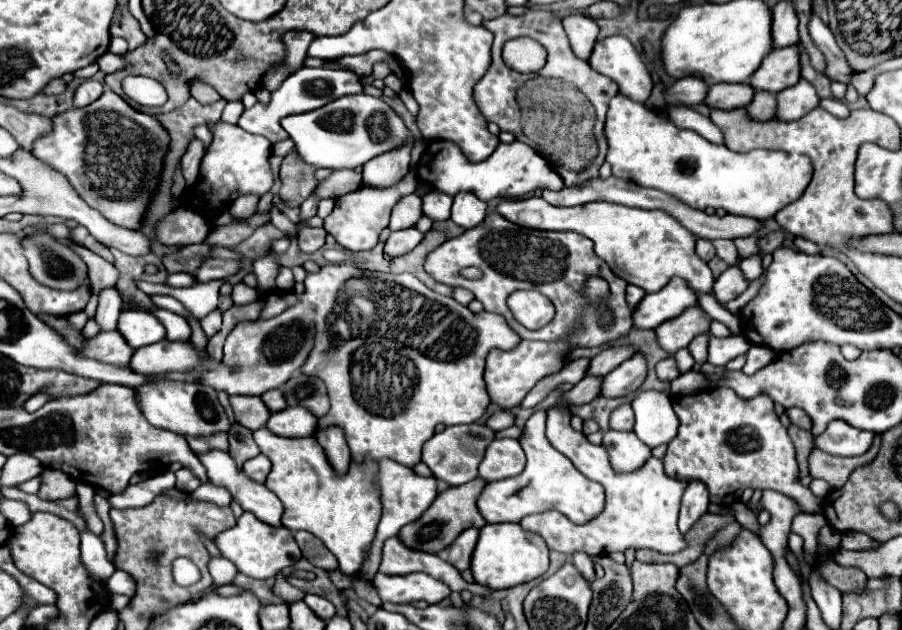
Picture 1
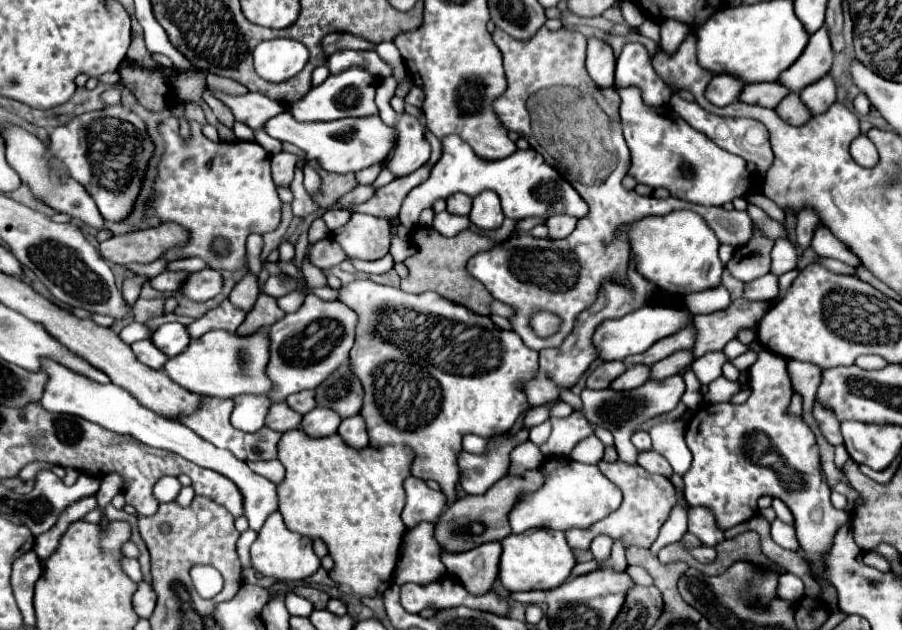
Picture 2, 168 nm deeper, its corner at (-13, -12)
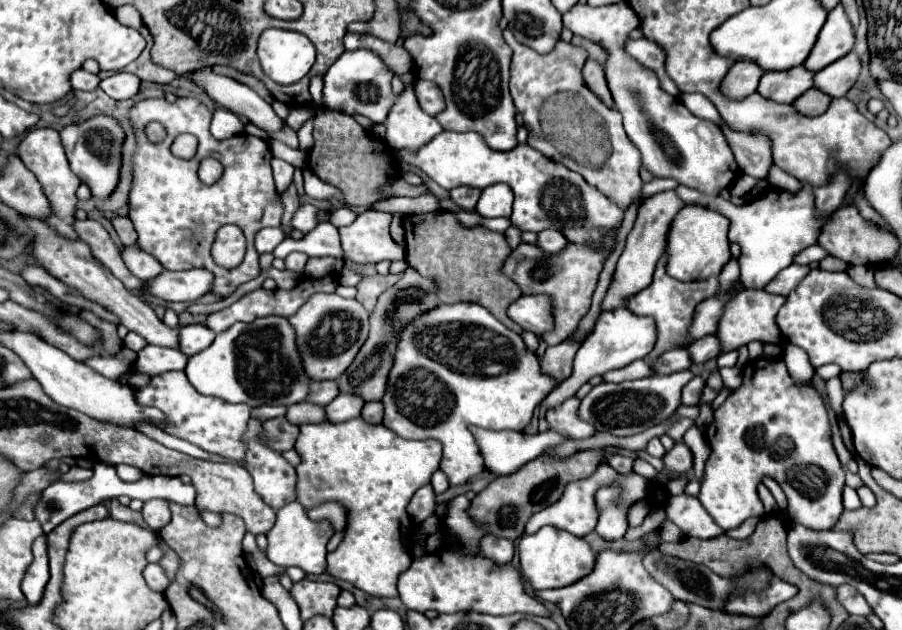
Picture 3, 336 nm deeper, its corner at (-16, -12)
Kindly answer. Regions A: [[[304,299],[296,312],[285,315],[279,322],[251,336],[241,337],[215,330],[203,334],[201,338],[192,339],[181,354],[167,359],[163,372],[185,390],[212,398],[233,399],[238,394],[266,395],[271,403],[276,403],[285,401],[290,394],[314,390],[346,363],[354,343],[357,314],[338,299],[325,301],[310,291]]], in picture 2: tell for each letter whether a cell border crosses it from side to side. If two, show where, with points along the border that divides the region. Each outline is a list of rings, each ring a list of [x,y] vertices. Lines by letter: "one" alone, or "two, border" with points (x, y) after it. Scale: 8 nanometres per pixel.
A: two, border (265, 330), (268, 341), (265, 375), (270, 382), (270, 390), (265, 394)

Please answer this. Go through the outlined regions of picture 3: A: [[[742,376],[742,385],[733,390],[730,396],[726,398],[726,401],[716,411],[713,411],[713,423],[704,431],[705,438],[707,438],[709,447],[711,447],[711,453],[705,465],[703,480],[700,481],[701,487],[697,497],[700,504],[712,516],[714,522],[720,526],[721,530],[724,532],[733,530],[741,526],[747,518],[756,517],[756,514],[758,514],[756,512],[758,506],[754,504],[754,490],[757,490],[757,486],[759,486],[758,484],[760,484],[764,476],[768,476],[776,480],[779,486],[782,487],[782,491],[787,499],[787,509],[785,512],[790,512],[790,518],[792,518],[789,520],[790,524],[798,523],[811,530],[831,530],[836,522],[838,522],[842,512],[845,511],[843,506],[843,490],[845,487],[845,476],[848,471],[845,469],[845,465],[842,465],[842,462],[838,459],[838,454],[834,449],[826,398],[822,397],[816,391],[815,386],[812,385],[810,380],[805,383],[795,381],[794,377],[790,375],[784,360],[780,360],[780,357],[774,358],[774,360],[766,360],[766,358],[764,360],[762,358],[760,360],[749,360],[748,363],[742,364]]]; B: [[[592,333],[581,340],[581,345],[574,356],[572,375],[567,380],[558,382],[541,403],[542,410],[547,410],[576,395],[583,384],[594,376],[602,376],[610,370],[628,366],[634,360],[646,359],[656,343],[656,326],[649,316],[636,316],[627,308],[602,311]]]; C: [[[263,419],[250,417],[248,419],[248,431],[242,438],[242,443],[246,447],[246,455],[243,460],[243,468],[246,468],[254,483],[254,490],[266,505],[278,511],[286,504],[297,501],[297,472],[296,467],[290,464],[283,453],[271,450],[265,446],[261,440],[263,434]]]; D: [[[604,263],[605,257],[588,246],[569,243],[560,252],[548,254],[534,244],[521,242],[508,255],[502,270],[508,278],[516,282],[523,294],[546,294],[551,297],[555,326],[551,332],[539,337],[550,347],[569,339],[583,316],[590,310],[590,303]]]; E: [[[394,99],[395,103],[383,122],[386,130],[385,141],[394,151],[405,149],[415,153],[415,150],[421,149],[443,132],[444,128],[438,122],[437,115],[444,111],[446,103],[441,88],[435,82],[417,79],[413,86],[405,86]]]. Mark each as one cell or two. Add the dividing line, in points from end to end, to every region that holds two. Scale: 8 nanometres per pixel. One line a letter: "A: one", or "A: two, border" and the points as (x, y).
A: one
B: one
C: one
D: one
E: two, border (414, 85), (415, 96), (419, 106), (429, 115), (436, 117)

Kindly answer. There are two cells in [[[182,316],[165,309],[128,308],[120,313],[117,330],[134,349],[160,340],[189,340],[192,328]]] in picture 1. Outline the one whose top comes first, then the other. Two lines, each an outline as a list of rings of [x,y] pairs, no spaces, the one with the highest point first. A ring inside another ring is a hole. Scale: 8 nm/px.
[[[128,308],[120,313],[117,330],[134,349],[167,339],[166,327],[145,309]]]
[[[151,309],[156,318],[166,327],[167,340],[189,340],[192,336],[192,328],[185,318],[165,309]]]

